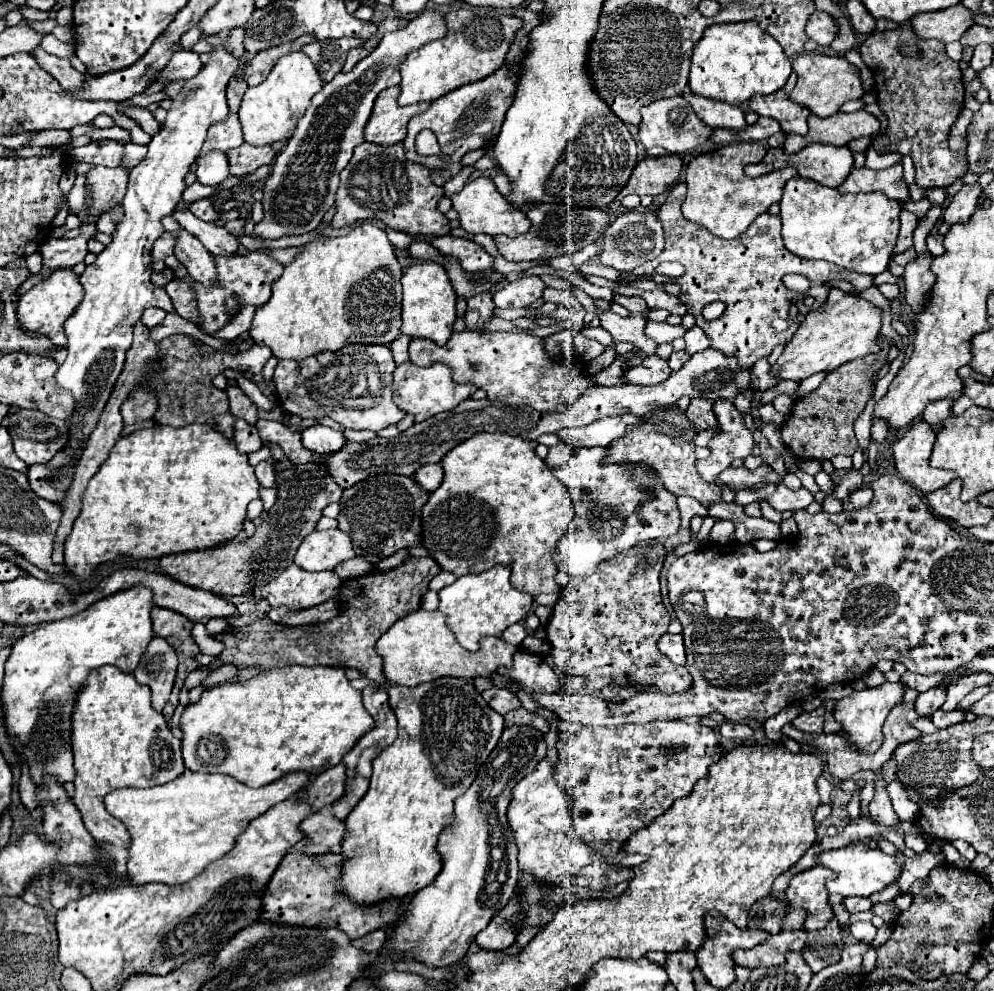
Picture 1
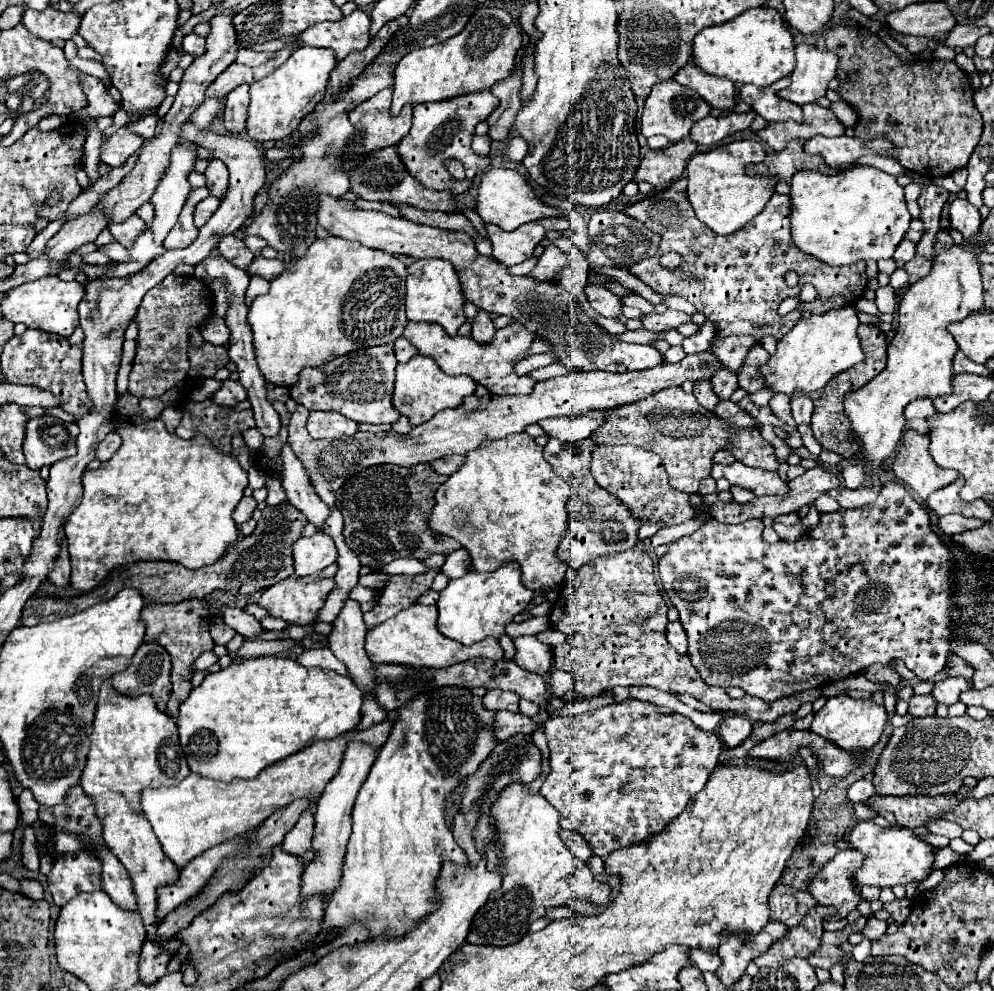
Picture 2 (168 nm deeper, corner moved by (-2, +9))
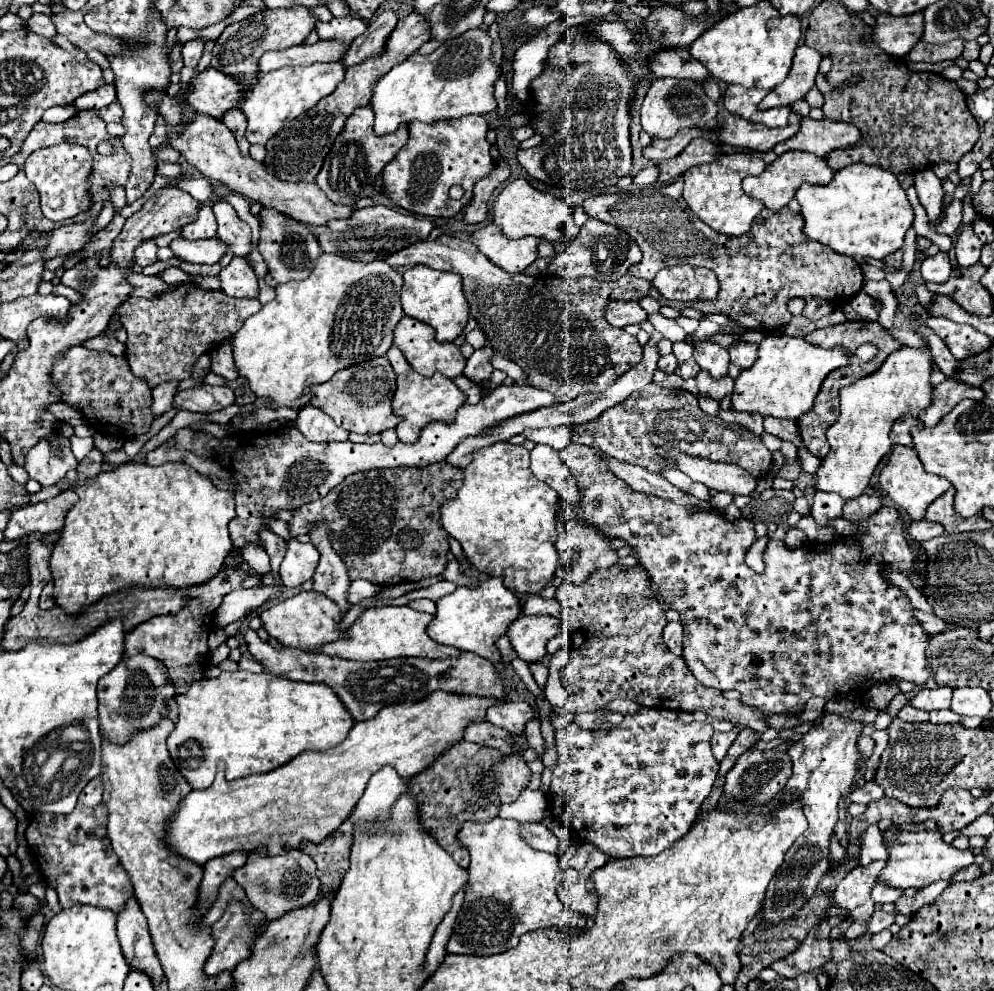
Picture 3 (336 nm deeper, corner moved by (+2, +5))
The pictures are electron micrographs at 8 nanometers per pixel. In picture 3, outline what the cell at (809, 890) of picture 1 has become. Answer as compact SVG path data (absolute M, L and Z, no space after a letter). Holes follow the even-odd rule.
M876 860L868 866L852 868L842 880L840 886L832 894L834 906L848 912L848 918L856 924L866 924L874 912L874 900L870 898L870 890L876 884L876 876L884 868L884 862Z

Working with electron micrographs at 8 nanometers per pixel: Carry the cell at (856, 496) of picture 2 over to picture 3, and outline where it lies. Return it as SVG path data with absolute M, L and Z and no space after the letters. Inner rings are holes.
M862 494L858 498L852 498L844 504L844 512L842 512L842 518L850 520L850 522L856 522L856 520L862 520L862 518L868 518L872 512L876 512L878 508L882 506L880 498L876 494Z

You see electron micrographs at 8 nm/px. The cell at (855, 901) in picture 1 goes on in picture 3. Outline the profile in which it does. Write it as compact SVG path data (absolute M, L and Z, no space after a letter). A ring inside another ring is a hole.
M876 884L872 888L872 900L876 904L884 904L884 902L894 902L898 896L902 896L902 890L896 890L896 888L888 888L884 884Z

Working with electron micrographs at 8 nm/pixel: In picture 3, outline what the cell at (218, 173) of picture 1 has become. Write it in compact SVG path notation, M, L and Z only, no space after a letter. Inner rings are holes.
M216 190L216 202L212 208L218 220L218 238L230 244L236 256L246 256L250 252L250 228L236 216L236 210L224 200L222 190Z

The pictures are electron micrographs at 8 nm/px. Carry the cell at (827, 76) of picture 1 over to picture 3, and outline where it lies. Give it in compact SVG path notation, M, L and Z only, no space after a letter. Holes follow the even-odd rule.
M806 44L798 46L788 78L760 102L760 110L768 110L774 106L790 106L796 100L804 100L810 88L814 88L816 84L820 60L822 56L814 48Z

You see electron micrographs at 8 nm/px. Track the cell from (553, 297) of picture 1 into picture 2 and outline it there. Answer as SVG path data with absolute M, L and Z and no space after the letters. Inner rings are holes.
M586 286L586 296L598 314L606 318L618 318L622 314L622 298L612 294L606 286Z

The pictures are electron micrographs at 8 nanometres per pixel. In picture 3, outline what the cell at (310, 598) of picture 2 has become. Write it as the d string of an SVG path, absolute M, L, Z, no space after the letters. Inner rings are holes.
M300 592L292 598L286 600L278 600L276 604L272 604L270 608L262 610L260 614L262 626L264 630L276 638L280 644L284 646L292 646L292 648L306 648L306 650L316 650L316 646L322 646L326 642L338 640L348 636L346 632L338 632L336 626L342 620L340 616L340 608L332 602L326 600L326 596L322 592Z

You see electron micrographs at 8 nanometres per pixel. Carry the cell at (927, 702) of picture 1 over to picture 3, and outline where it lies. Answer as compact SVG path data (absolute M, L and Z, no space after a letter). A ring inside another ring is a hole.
M906 704L906 706L898 712L898 718L904 720L904 722L926 722L926 720L928 720L928 712L916 710L916 708L912 708L910 704Z

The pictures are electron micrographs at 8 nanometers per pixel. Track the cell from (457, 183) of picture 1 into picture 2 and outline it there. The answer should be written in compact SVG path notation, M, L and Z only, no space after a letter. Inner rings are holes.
M475 135L471 146L474 152L480 156L488 156L490 153L490 145L487 142L486 136Z

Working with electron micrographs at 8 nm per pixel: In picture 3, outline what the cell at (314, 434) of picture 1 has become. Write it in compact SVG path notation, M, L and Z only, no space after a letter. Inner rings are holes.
M304 406L298 412L296 426L312 442L348 440L348 432L344 428L336 426L336 422L326 412L322 412L320 408L314 408L314 406Z

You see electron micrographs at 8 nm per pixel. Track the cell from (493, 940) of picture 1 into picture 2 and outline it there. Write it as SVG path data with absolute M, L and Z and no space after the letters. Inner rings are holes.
M520 782L508 784L490 806L490 814L496 824L504 860L502 868L496 848L484 848L484 852L488 870L502 874L502 886L492 892L488 902L472 918L466 942L484 946L516 944L530 930L530 924L542 918L550 908L568 906L574 900L592 904L608 902L610 888L598 882L590 868L560 840L560 814L548 804L548 800L544 800L544 796L530 794Z

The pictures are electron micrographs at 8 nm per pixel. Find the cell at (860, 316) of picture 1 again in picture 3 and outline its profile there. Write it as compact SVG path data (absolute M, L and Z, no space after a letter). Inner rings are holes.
M788 334L766 336L760 342L756 364L748 370L742 370L734 382L732 406L738 412L756 412L760 416L796 420L812 408L824 378L832 370L848 364L850 356L852 352L842 346L822 348L804 338L794 338Z

